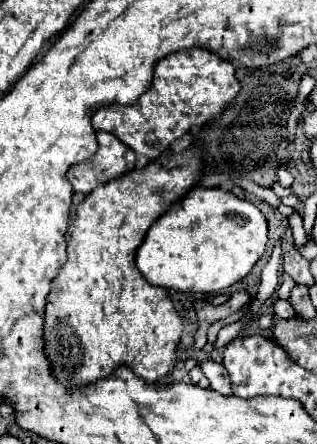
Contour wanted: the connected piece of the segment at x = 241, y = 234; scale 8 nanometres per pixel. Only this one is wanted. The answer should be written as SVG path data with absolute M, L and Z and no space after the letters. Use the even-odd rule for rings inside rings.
M196 186L150 226L136 250L136 266L154 286L216 294L252 270L264 254L266 240L266 218L254 204L220 188Z

